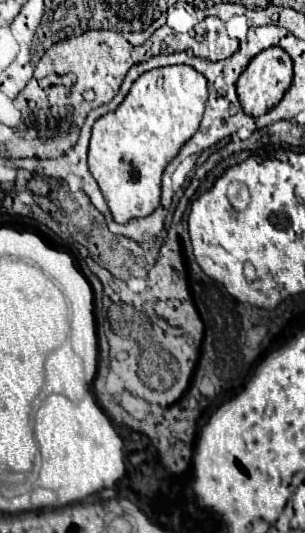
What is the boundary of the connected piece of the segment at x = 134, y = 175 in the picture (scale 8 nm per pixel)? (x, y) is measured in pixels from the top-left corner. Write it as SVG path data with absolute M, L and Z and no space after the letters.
M185 64L165 66L139 76L133 82L127 98L121 102L121 106L111 114L101 116L93 124L89 144L89 170L97 180L103 198L117 224L127 224L133 218L145 218L159 208L161 176L167 164L179 154L181 146L197 132L201 116L205 112L205 102L207 102L207 82L195 68Z

